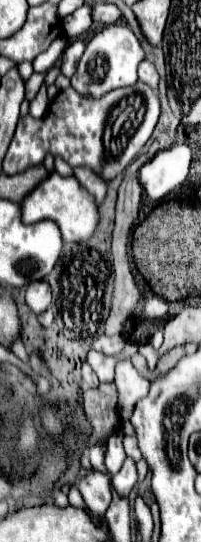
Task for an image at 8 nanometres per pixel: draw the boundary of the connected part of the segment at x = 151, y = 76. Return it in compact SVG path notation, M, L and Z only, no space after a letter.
M147 58L139 64L139 80L145 82L145 84L149 84L149 86L155 88L155 90L157 90L157 86L159 86L157 68L155 68L155 64L153 64L151 60L147 60Z

